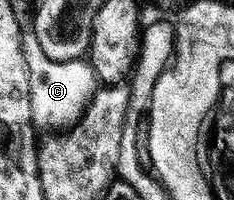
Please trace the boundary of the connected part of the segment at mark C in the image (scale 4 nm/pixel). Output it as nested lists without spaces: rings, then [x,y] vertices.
[[[34,33],[24,34],[23,52],[31,74],[31,118],[36,128],[63,129],[74,123],[97,87],[95,72],[92,71],[90,62],[58,63],[45,57],[45,53],[41,53],[41,45],[37,45]]]

